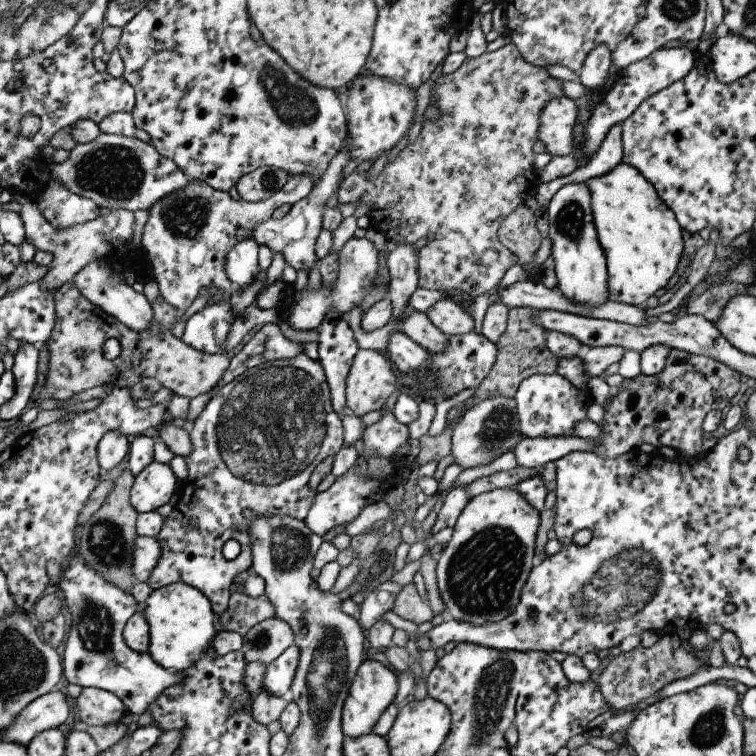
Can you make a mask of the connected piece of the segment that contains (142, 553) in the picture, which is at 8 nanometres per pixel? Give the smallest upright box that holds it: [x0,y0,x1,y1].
[132,535,162,582]

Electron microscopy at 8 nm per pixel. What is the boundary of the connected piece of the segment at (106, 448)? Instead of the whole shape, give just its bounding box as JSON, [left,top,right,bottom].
[97,431,131,472]

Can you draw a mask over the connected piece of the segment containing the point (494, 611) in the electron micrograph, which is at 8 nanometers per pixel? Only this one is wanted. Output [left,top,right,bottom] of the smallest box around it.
[436,487,540,626]

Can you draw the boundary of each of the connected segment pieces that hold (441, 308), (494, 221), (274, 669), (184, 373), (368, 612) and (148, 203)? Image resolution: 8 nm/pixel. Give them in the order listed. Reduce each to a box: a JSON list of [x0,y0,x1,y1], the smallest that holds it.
[[425,298,474,335],[338,41,564,299],[263,644,300,697],[39,281,231,400],[358,580,402,629],[41,133,190,212]]

